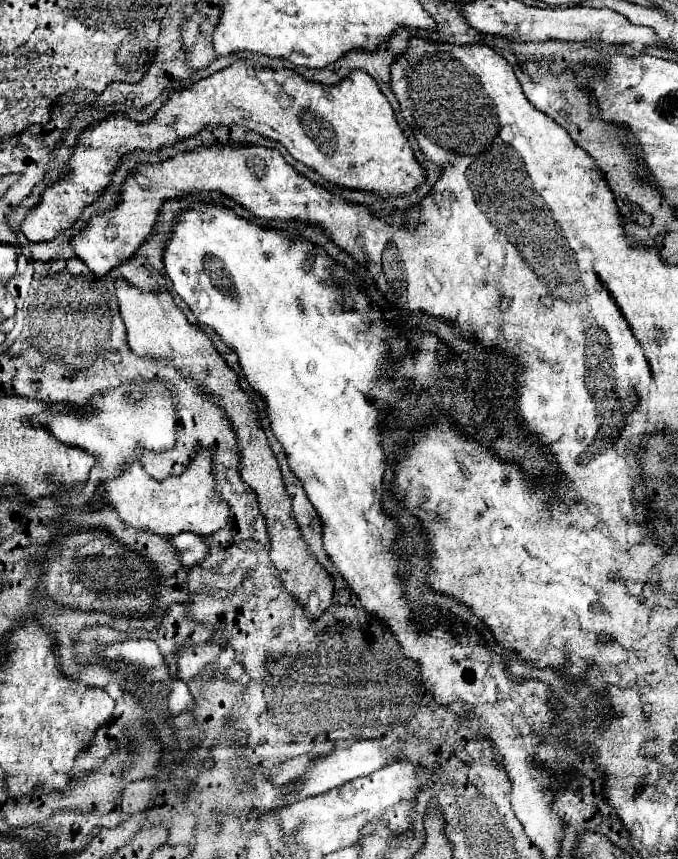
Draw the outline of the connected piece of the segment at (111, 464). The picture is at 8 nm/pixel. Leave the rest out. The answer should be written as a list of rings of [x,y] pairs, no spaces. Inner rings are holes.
[[[131,381],[117,387],[113,393],[105,397],[95,397],[89,407],[83,407],[89,415],[81,417],[73,413],[57,413],[47,409],[41,415],[35,415],[31,421],[35,425],[45,425],[51,433],[67,443],[85,449],[97,457],[97,465],[91,471],[89,483],[81,491],[72,490],[66,499],[59,497],[58,503],[72,508],[82,508],[89,504],[97,489],[97,481],[117,477],[125,463],[131,459],[141,459],[141,451],[165,451],[175,445],[175,419],[173,419],[173,403],[177,401],[175,391],[161,381]]]

